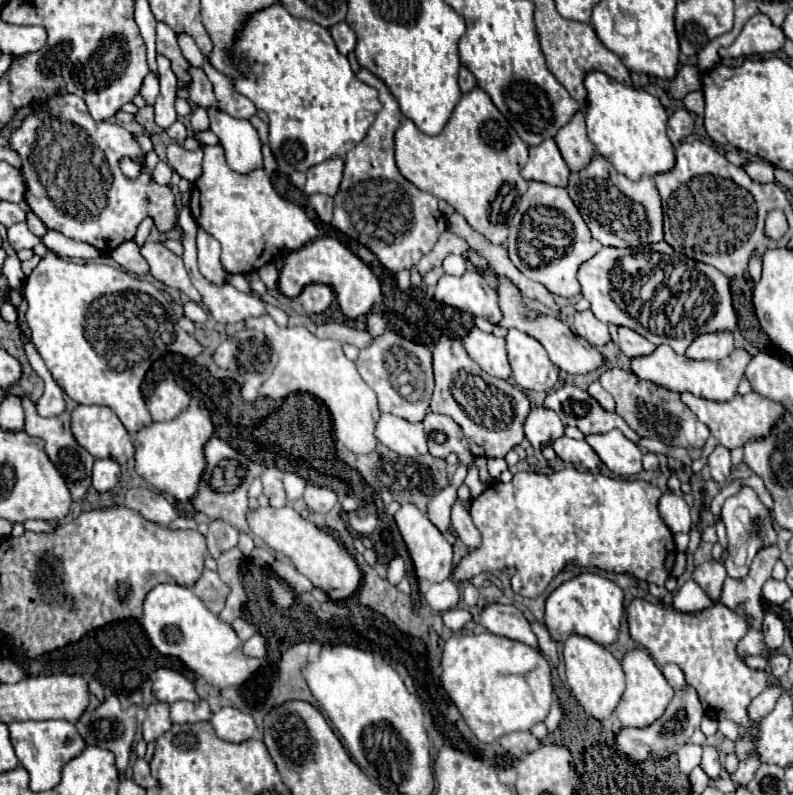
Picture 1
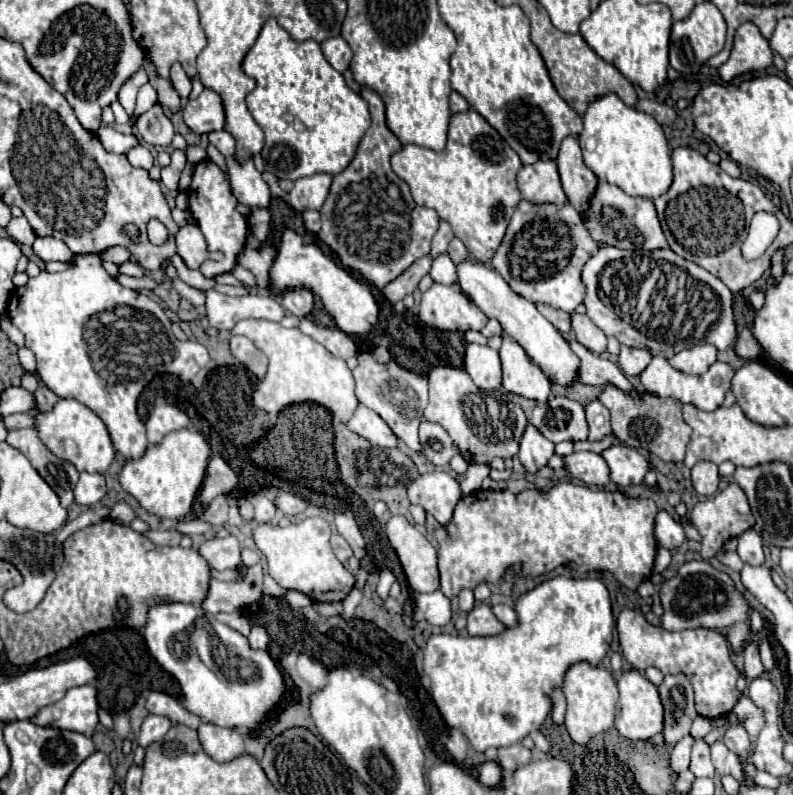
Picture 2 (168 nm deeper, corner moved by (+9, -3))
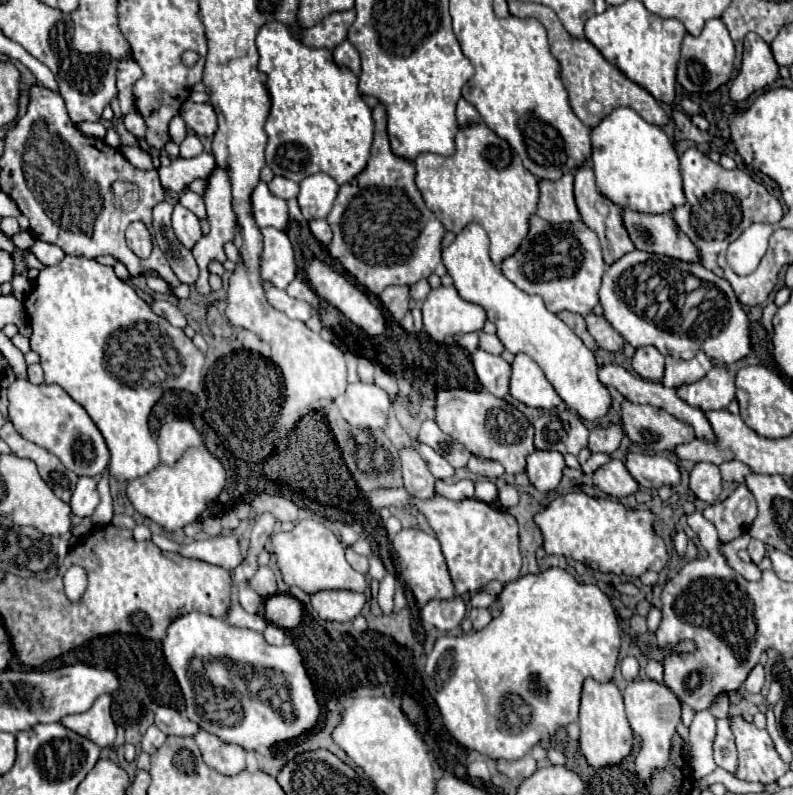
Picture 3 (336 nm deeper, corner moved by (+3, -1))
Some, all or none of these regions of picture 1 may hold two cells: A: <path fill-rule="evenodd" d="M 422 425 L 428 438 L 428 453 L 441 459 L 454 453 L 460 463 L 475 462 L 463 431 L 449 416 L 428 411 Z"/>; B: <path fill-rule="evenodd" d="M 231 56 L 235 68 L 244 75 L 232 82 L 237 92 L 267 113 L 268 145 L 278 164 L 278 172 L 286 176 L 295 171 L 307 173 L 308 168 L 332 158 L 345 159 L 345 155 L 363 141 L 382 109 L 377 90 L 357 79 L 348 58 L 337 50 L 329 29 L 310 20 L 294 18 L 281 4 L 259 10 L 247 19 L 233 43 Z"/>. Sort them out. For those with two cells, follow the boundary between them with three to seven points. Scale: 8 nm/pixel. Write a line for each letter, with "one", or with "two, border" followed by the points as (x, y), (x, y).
A: one
B: one

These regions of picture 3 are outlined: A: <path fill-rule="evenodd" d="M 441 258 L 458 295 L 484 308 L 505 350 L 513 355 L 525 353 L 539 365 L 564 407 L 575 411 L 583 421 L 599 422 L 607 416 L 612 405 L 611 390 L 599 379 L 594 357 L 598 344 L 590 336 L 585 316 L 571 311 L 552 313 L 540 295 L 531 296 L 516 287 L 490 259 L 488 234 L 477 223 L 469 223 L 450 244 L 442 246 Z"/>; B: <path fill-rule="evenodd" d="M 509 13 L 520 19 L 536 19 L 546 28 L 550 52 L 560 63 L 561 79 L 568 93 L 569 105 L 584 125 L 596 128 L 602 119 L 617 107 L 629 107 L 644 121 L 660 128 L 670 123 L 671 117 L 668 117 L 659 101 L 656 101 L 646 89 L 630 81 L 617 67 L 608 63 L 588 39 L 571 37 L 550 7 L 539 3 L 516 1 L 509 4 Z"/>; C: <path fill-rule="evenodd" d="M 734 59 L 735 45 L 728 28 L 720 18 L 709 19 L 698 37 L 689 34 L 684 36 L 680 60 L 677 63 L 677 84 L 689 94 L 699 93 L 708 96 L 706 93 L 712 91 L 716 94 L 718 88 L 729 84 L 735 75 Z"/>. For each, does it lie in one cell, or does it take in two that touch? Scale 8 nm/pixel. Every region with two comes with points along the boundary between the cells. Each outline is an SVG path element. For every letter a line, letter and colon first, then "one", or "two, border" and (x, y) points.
A: two, border (557, 313), (574, 333), (593, 352)
B: one
C: one

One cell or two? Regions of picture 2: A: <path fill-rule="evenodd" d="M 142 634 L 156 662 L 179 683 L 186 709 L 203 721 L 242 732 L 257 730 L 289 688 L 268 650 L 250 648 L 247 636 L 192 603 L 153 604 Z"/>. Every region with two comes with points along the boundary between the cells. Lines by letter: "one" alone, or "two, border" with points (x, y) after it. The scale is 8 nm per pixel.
A: one

